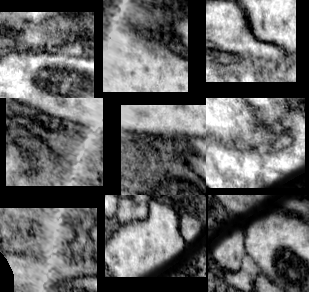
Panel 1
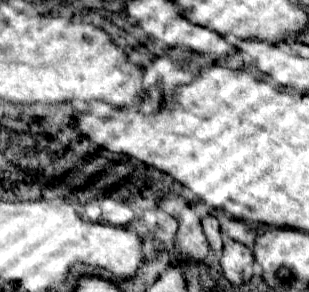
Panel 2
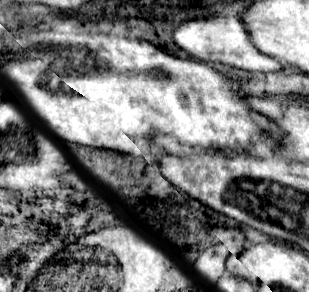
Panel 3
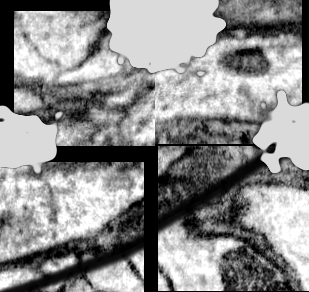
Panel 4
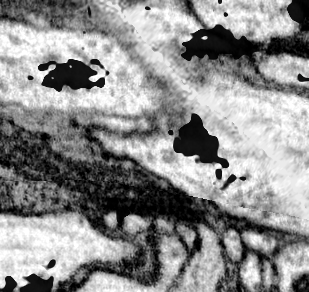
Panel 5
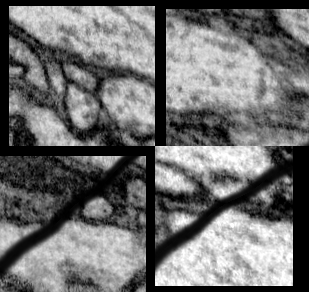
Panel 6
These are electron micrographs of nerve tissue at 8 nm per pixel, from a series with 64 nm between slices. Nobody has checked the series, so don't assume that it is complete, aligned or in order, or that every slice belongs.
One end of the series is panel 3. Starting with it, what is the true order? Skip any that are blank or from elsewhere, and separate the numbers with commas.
3, 1, 4, 5, 2, 6

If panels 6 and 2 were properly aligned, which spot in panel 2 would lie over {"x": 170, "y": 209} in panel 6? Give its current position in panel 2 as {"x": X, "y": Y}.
{"x": 177, "y": 57}

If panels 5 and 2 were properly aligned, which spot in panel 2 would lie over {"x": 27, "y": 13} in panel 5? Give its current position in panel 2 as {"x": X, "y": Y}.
{"x": 31, "y": 7}

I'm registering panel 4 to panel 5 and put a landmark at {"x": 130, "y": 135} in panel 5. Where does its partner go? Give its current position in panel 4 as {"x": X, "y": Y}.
{"x": 169, "y": 135}

